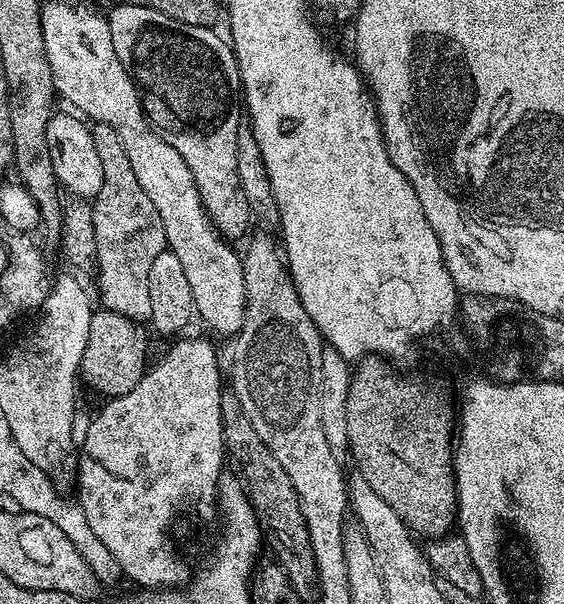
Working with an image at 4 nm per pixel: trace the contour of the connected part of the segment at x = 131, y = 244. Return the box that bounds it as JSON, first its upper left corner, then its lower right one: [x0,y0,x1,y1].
[90,123,167,325]

